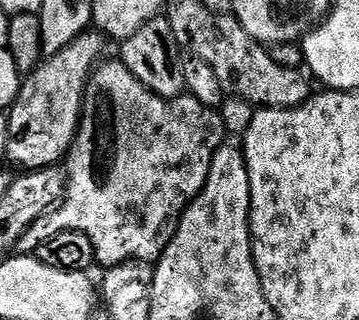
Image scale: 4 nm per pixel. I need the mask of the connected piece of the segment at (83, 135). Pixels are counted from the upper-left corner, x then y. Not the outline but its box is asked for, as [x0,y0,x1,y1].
[16,60,227,268]

